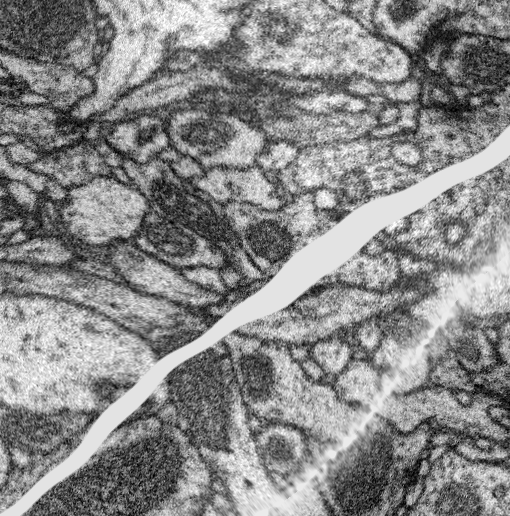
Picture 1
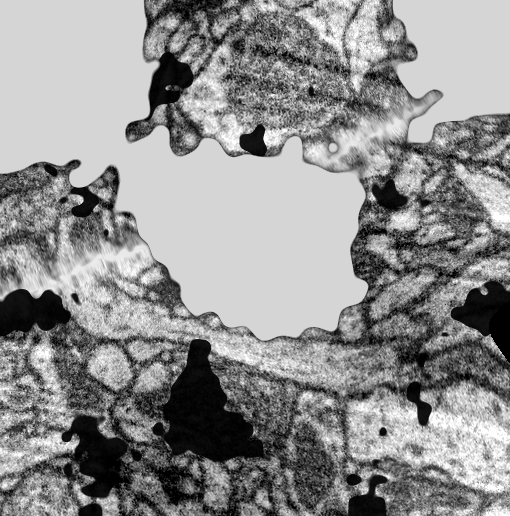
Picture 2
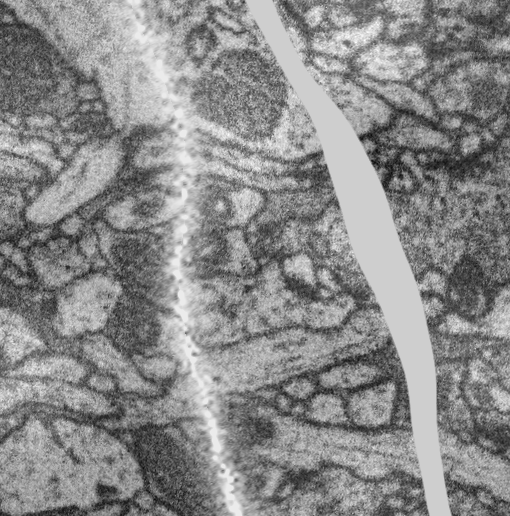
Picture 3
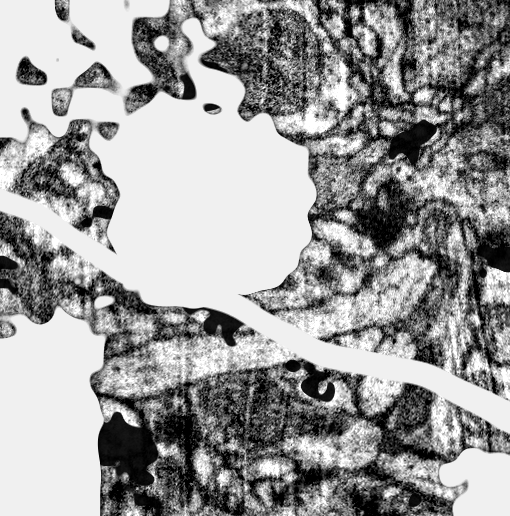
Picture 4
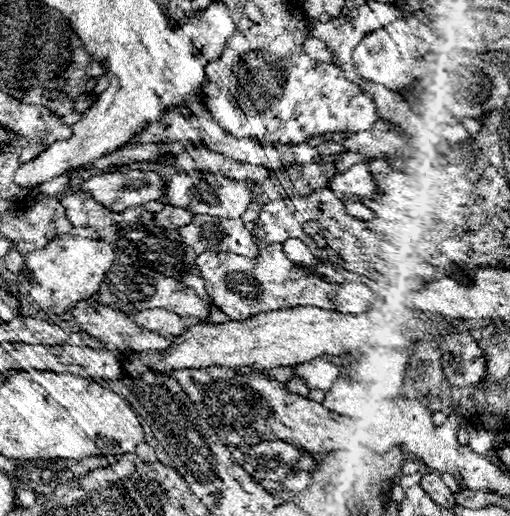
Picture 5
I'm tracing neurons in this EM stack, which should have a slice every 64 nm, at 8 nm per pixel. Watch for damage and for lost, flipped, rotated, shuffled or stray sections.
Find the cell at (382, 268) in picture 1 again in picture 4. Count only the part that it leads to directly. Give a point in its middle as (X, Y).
(316, 272)

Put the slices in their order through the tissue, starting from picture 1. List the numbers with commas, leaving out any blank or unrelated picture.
1, 5, 3, 4, 2

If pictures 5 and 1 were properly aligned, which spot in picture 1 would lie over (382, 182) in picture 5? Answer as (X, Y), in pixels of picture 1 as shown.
(422, 124)

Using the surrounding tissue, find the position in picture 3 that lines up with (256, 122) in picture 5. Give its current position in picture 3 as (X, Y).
(255, 133)

